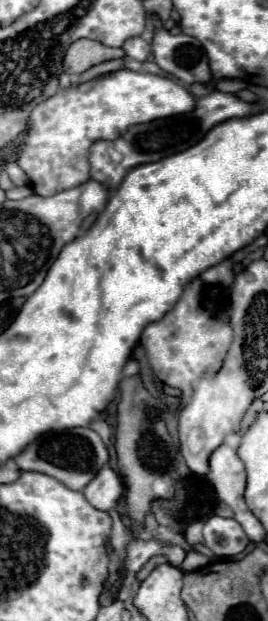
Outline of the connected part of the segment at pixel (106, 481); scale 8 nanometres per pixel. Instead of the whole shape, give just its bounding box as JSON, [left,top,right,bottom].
[82,468,124,510]

